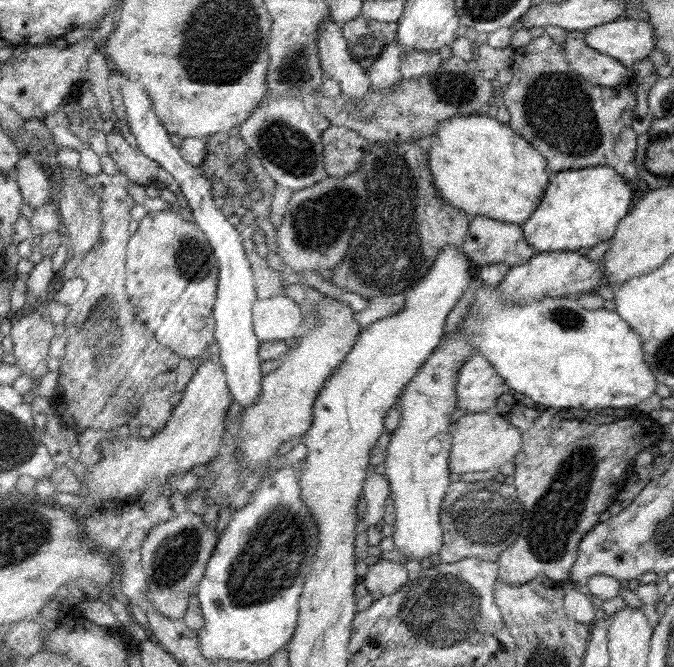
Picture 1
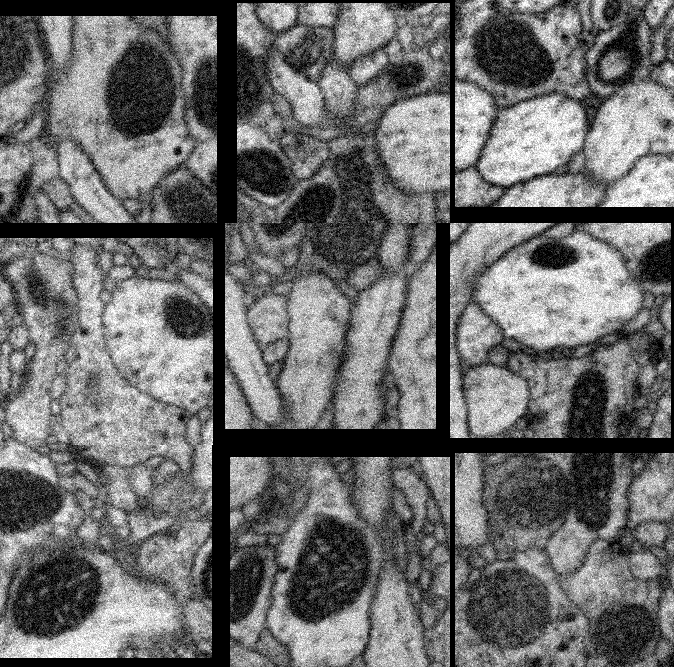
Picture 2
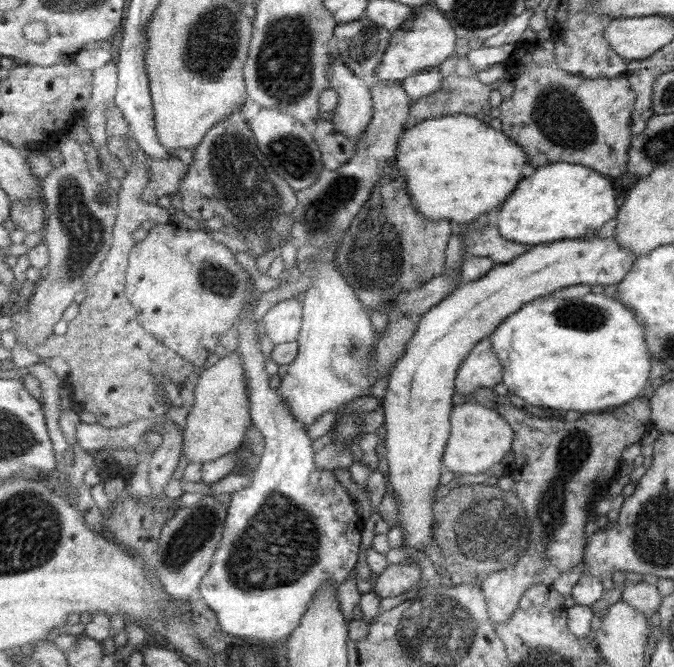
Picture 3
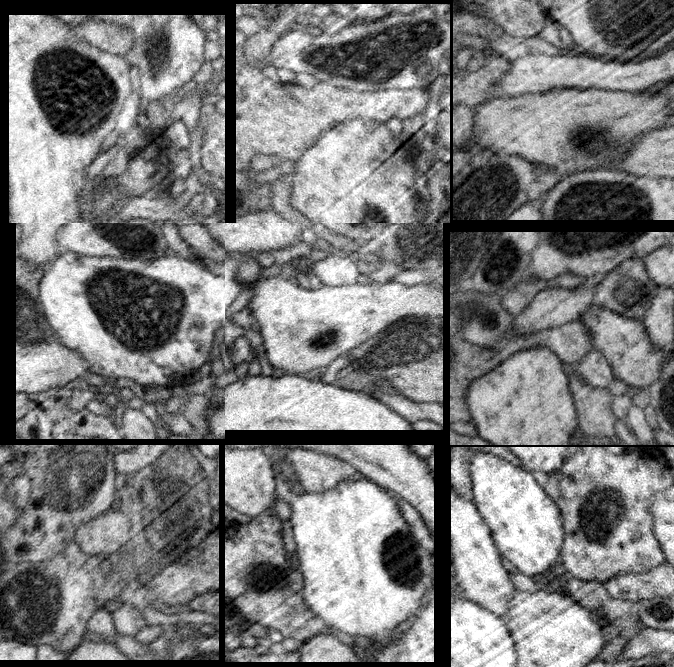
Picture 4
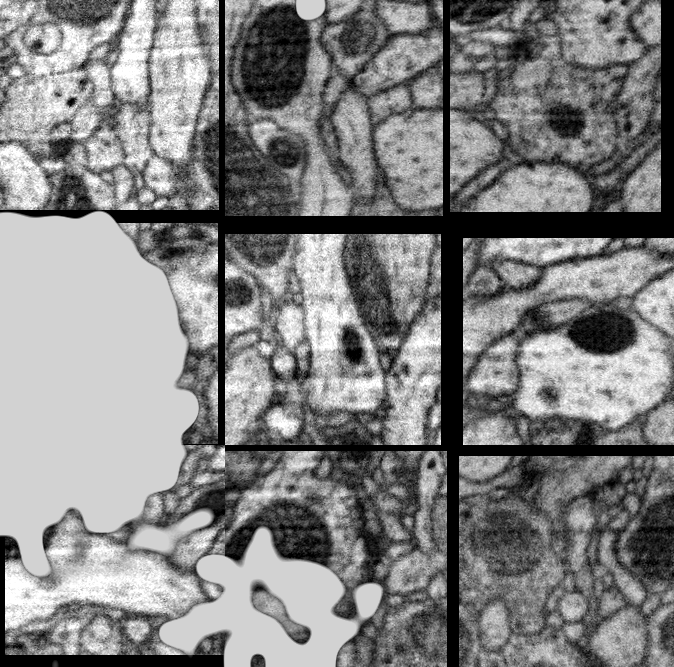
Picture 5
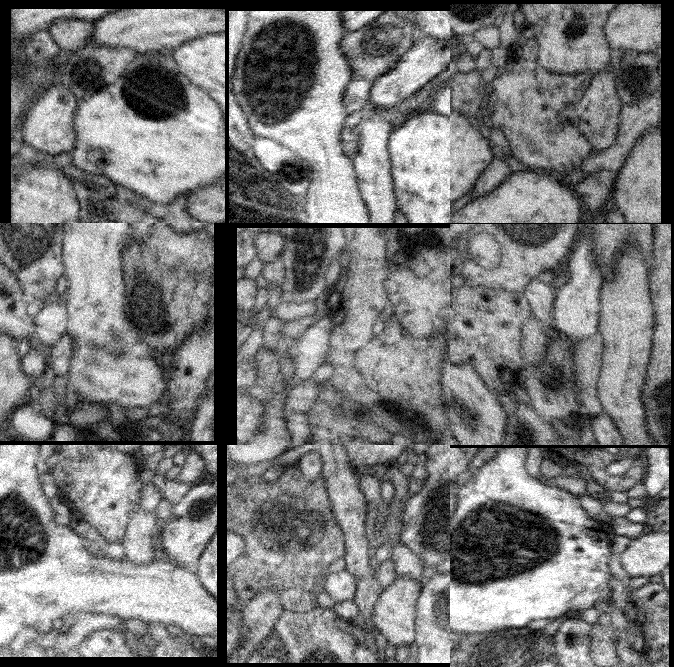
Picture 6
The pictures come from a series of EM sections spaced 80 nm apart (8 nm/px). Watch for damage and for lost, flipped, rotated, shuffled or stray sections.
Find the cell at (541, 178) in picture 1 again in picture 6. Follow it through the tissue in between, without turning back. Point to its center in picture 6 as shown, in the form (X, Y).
(445, 167)

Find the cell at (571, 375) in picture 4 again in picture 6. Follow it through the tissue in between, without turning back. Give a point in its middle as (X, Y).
(466, 91)

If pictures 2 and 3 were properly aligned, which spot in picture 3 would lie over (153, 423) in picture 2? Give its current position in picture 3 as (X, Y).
(153, 367)

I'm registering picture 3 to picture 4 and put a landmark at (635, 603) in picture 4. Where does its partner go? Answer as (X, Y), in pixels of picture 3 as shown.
(655, 114)

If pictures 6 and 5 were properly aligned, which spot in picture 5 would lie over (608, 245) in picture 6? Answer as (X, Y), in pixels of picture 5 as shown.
(160, 13)

